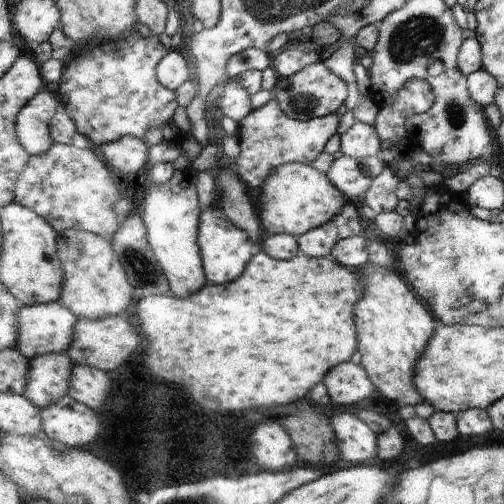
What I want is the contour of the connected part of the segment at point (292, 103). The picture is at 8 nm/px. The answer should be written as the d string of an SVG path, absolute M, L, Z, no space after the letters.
M322 57L293 76L279 77L272 91L273 98L281 105L281 112L298 121L308 121L336 113L346 100L346 94L346 84L324 66Z

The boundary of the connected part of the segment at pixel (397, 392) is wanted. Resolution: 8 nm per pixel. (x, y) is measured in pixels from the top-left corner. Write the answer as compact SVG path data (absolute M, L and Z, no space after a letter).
M367 263L364 270L366 280L370 282L369 291L357 307L358 332L362 332L362 340L358 344L359 362L369 373L374 387L388 400L394 401L399 407L422 404L425 398L417 388L415 378L419 361L429 346L428 342L436 334L434 318L422 306L416 294L408 290L402 278L396 276L390 268Z

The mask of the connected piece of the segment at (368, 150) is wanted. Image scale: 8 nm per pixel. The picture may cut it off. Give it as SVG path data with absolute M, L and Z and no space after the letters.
M356 122L352 128L341 135L341 139L341 151L345 156L357 160L380 156L380 140L375 126Z

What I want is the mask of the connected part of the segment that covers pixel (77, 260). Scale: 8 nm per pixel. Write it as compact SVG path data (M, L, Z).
M69 229L60 233L58 242L59 252L61 253L62 262L65 265L65 295L62 296L61 302L66 304L67 308L73 310L81 319L100 320L108 318L108 316L120 316L134 306L136 298L136 288L132 286L132 282L128 280L128 272L122 264L122 260L118 258L116 250L112 248L112 244L108 242L108 238L86 230Z

